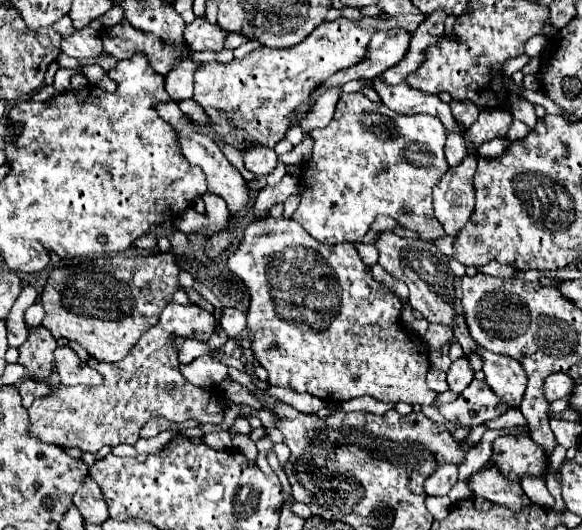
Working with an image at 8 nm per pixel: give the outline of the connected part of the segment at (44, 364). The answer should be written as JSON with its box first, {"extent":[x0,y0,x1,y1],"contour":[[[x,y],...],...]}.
{"extent":[19,328,57,380],"contour":[[[29,328],[29,338],[21,344],[19,364],[25,366],[27,374],[35,380],[47,380],[53,372],[53,350],[57,348],[57,340],[51,336],[47,328]]]}

